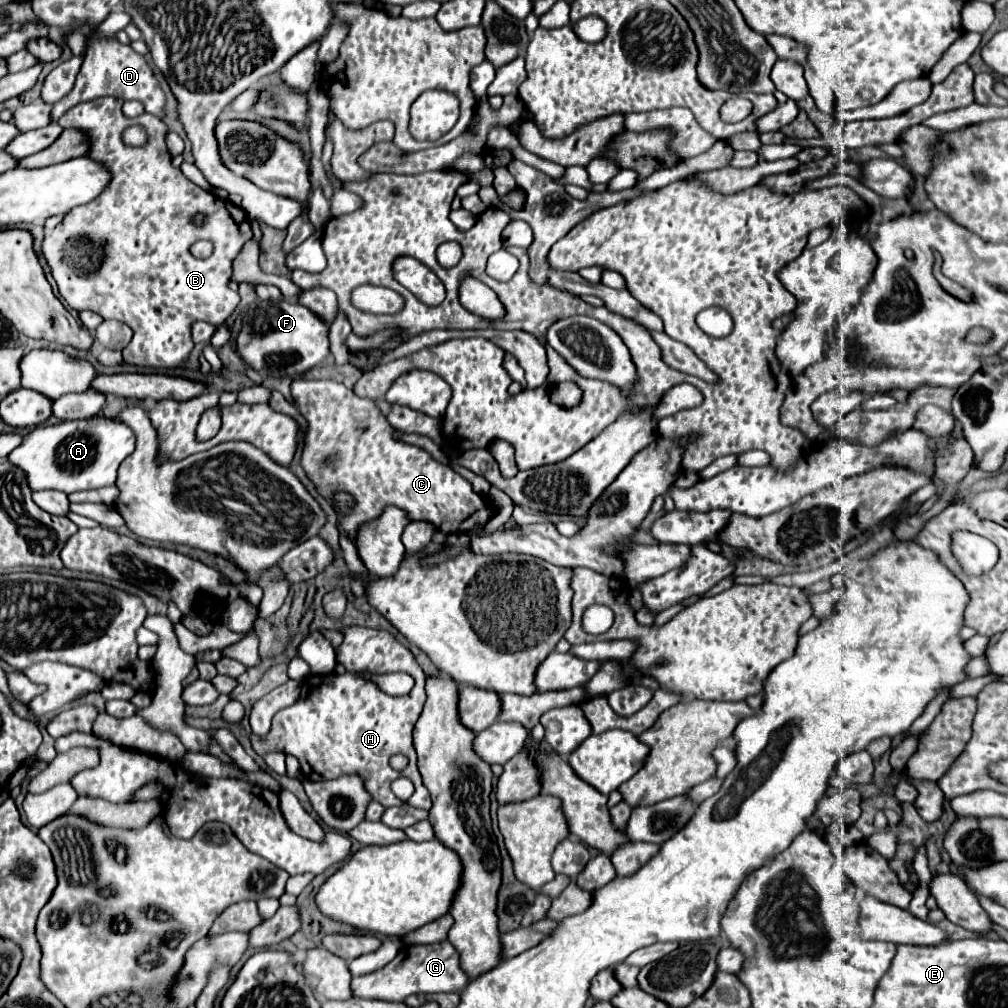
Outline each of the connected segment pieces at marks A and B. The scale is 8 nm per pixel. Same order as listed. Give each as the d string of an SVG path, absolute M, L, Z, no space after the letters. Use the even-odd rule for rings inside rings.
M90 417L36 427L22 445L8 455L8 459L26 473L32 491L56 489L62 493L74 493L114 485L118 465L134 451L134 443L136 437L128 425L118 423L116 419Z
M108 96L86 103L80 103L80 105L76 105L76 107L67 111L58 123L60 123L62 129L72 129L72 127L76 127L78 131L84 131L84 135L88 135L88 147L90 147L90 149L88 149L88 157L90 157L90 159L98 159L98 163L104 163L104 167L108 167L108 171L112 171L112 179L110 179L110 183L108 183L108 189L104 189L92 203L86 203L86 205L80 205L80 207L74 207L72 211L68 211L68 215L64 215L62 223L56 225L56 229L54 229L50 235L46 235L44 241L42 241L40 253L44 255L48 267L52 269L52 275L54 275L54 279L56 279L56 283L58 283L60 295L62 295L62 297L66 299L66 303L68 303L74 311L78 311L78 313L84 311L84 309L90 309L90 311L102 315L104 319L118 319L118 321L126 323L126 325L132 329L134 333L133 338L128 346L126 346L126 349L124 349L124 361L126 361L126 363L132 363L132 365L146 365L146 367L154 367L154 369L174 369L174 367L186 363L188 357L190 357L190 353L192 353L192 349L194 349L194 343L190 341L190 323L194 323L194 321L208 321L208 323L212 323L212 325L222 325L222 323L226 323L226 319L232 315L232 311L236 309L236 305L238 305L238 301L240 301L238 293L234 293L234 291L228 287L228 283L230 283L230 277L232 277L232 261L234 261L234 257L240 253L240 249L244 247L244 243L246 243L248 239L252 239L250 221L248 221L244 209L236 207L234 203L230 203L230 201L226 201L226 199L216 197L216 195L210 193L210 191L204 191L202 187L198 187L198 185L194 185L190 179L186 179L184 173L182 173L178 167L174 167L172 161L170 161L170 153L168 153L166 143L164 143L164 137L166 137L166 131L168 131L166 125L164 125L158 117L148 117L148 115L142 115L142 117L136 117L136 119L124 117L124 113L122 113L122 99ZM132 125L140 125L140 127L146 129L146 133L148 133L146 145L132 147L132 145L126 145L126 143L124 143L122 135L124 135L124 131L126 131L128 127L132 127ZM198 213L204 213L204 223L194 223L194 217L196 217ZM200 239L206 239L206 241L210 241L210 243L214 245L212 257L208 257L208 259L196 259L196 257L192 257L190 247L192 247L196 241L200 241Z

